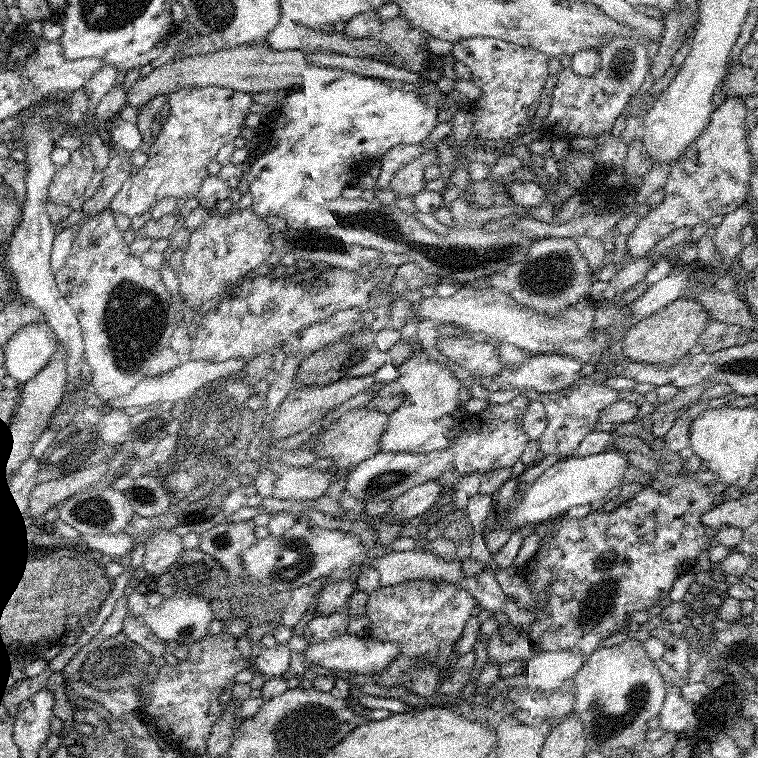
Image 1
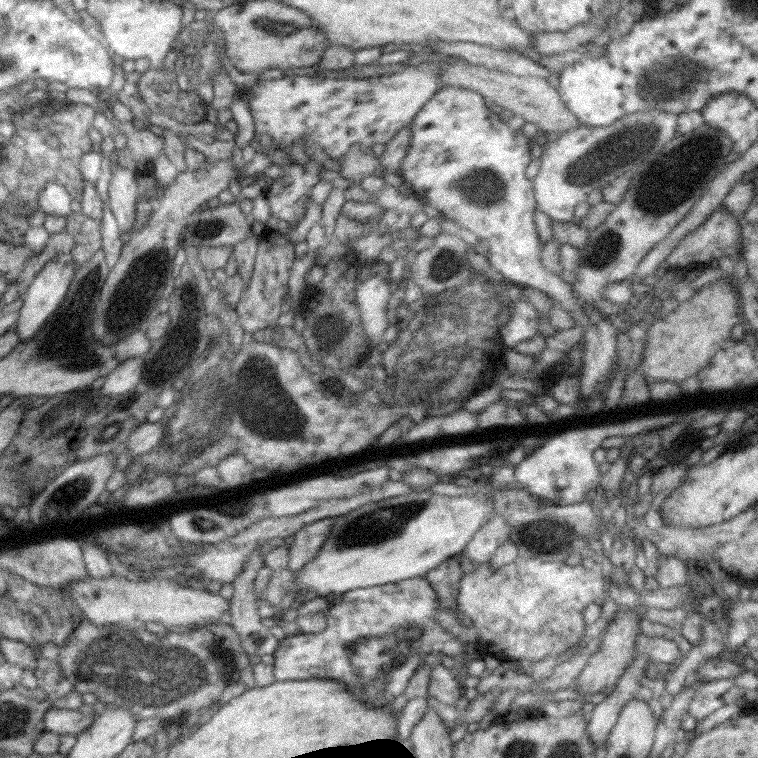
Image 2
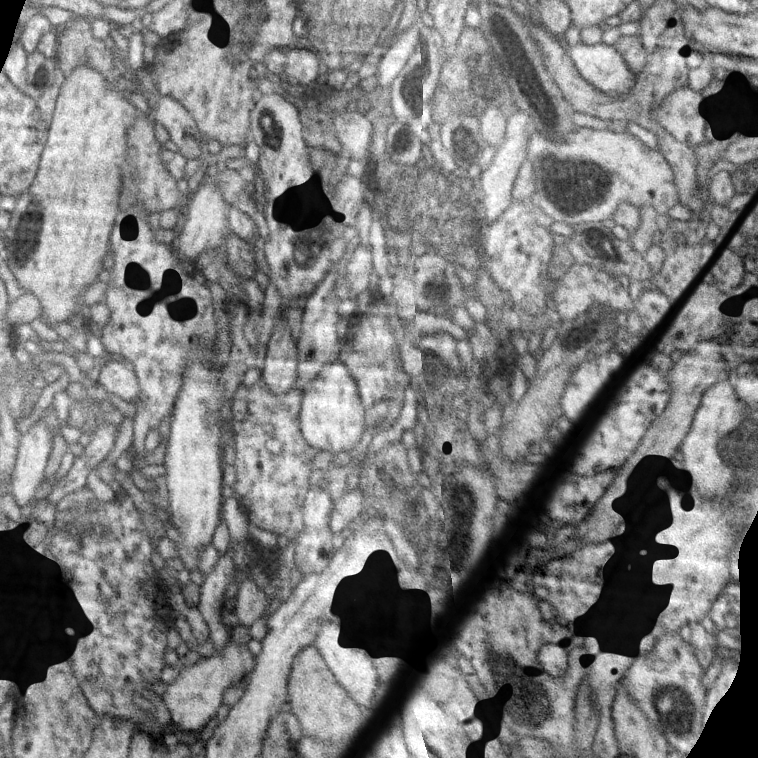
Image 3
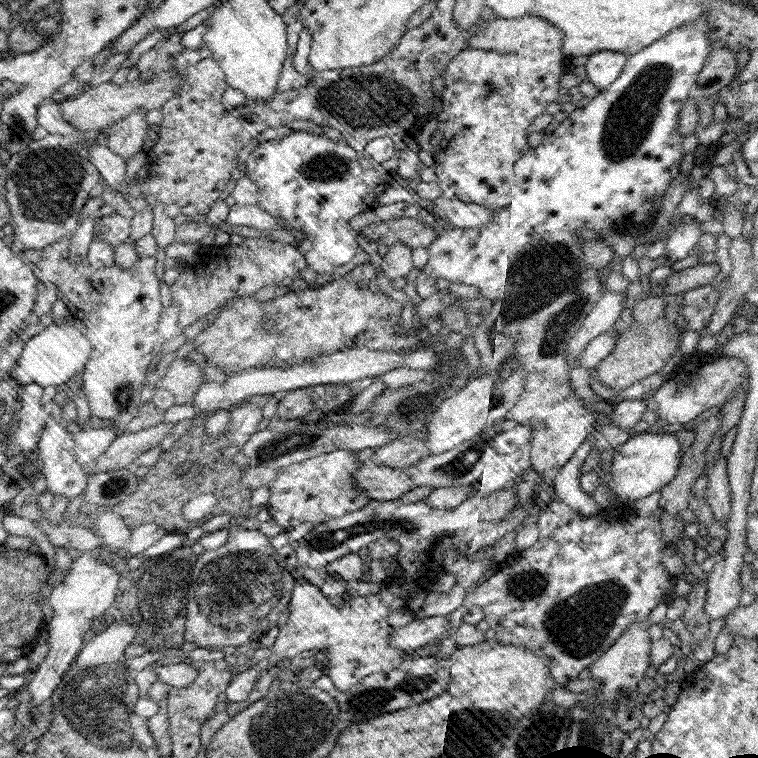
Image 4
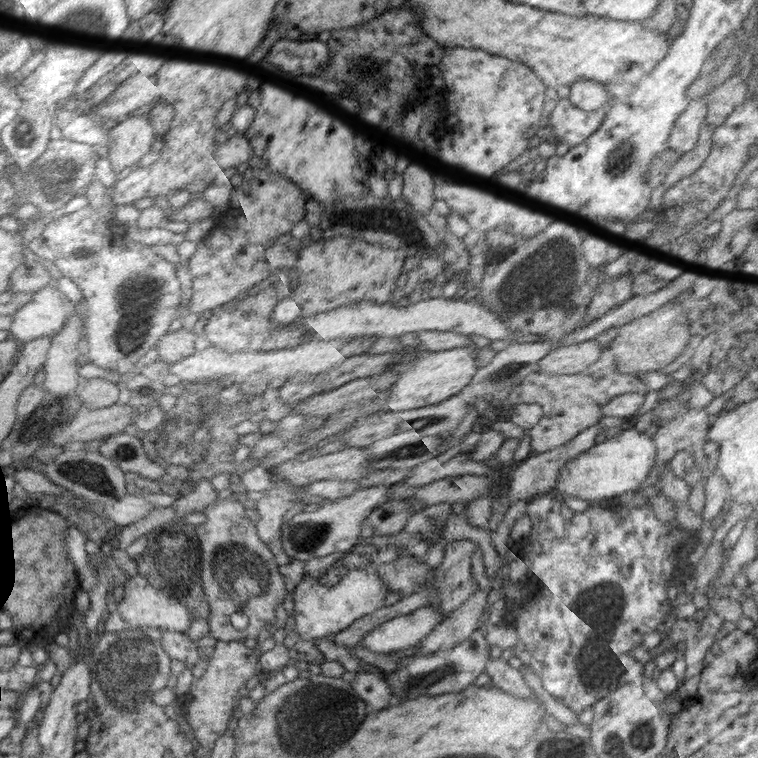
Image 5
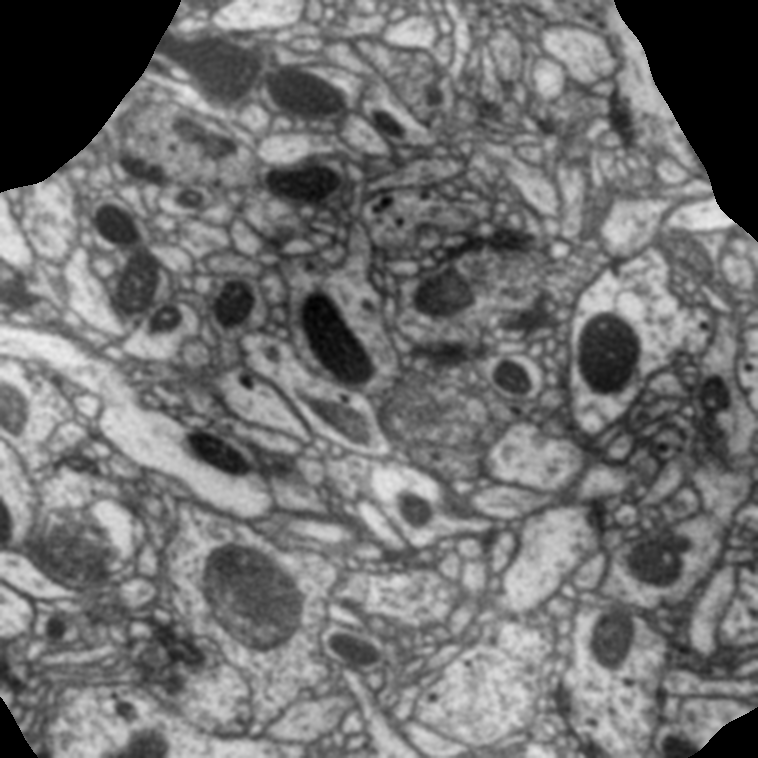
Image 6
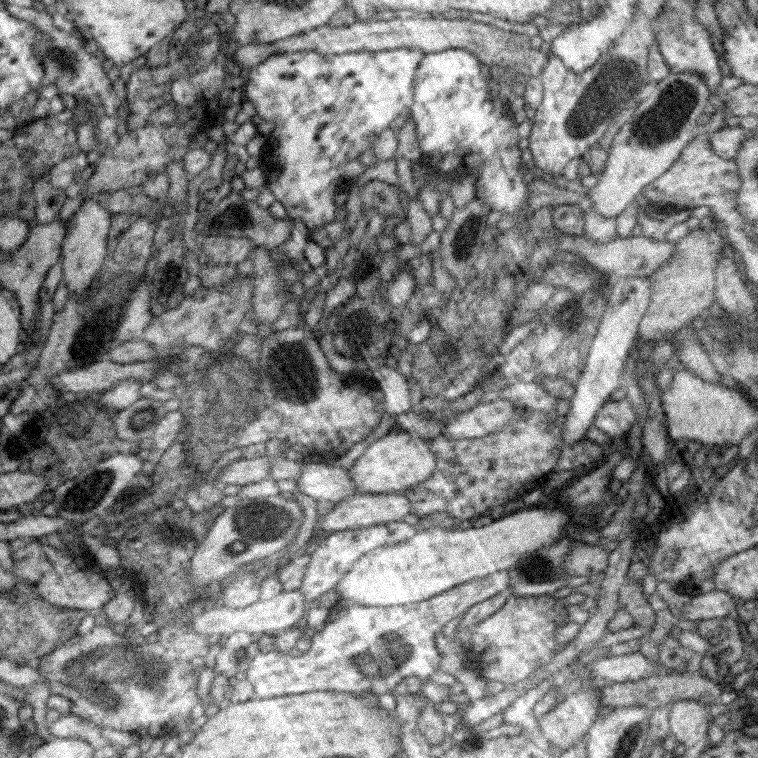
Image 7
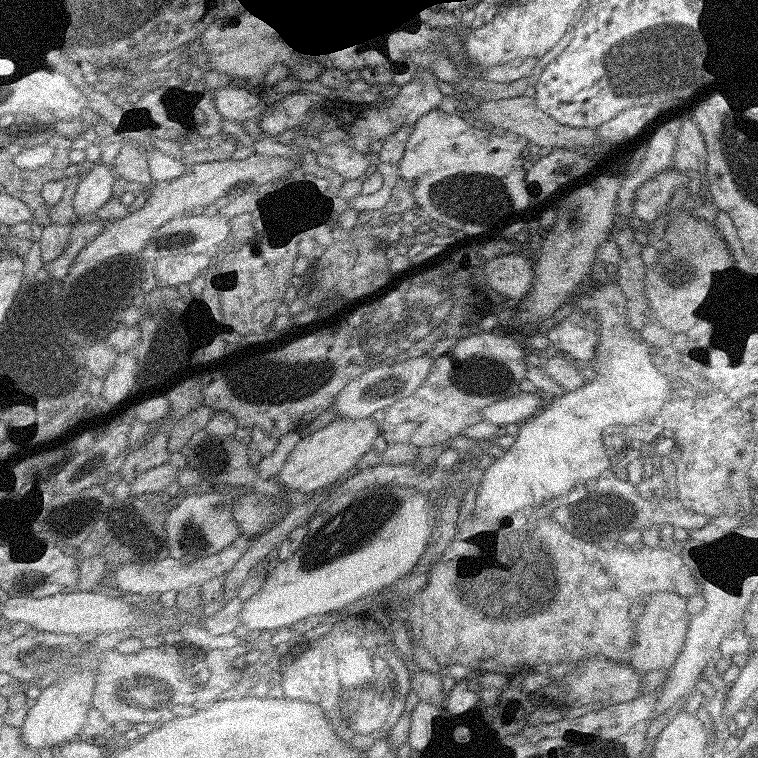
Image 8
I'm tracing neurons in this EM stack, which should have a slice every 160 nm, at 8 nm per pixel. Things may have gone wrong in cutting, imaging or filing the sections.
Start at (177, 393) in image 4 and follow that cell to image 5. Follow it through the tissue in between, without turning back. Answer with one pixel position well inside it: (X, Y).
(176, 346)

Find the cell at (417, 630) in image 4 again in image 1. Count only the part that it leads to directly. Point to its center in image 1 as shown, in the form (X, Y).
(349, 653)

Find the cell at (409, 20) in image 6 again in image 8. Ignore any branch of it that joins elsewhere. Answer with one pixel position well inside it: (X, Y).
(96, 190)

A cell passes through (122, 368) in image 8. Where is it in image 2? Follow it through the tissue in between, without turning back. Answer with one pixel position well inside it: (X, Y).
(127, 376)

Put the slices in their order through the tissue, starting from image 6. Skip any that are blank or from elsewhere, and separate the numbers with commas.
6, 8, 2, 7, 3, 1, 5, 4

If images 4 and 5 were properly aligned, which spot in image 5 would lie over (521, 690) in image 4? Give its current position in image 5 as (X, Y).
(539, 726)

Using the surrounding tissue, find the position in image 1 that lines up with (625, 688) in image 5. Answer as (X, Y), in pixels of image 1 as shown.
(609, 647)

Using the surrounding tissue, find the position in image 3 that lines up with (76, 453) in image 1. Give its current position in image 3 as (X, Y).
(476, 64)

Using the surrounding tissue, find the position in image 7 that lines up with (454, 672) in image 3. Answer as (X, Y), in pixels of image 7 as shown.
(625, 132)

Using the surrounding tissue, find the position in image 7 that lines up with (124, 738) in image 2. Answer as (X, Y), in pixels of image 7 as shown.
(98, 743)

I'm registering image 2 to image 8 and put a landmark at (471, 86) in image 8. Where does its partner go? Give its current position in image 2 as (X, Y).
(495, 51)

